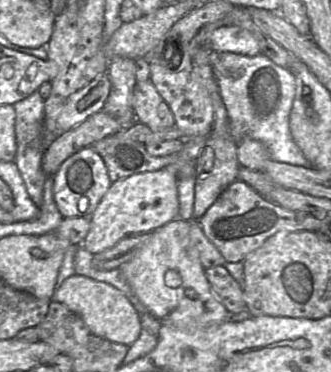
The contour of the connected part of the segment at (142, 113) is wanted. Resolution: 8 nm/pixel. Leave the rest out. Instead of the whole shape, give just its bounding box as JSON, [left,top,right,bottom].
[132,79,175,131]

